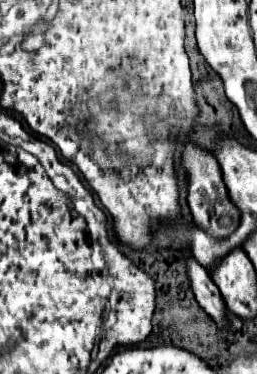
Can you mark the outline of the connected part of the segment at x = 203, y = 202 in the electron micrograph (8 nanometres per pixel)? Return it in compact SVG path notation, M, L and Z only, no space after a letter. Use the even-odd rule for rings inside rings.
M185 145L183 149L183 167L189 175L189 195L187 195L187 201L189 201L189 207L191 207L191 213L193 213L193 219L195 219L195 225L201 227L207 235L215 237L215 239L225 239L229 237L237 225L239 225L239 219L241 219L241 213L239 209L231 203L229 199L229 193L227 193L227 187L223 183L223 173L221 173L221 167L217 163L217 159L213 159L211 153L199 149L199 147L193 147L193 145ZM227 213L231 215L233 219L233 225L229 229L225 227L219 227L217 219Z

